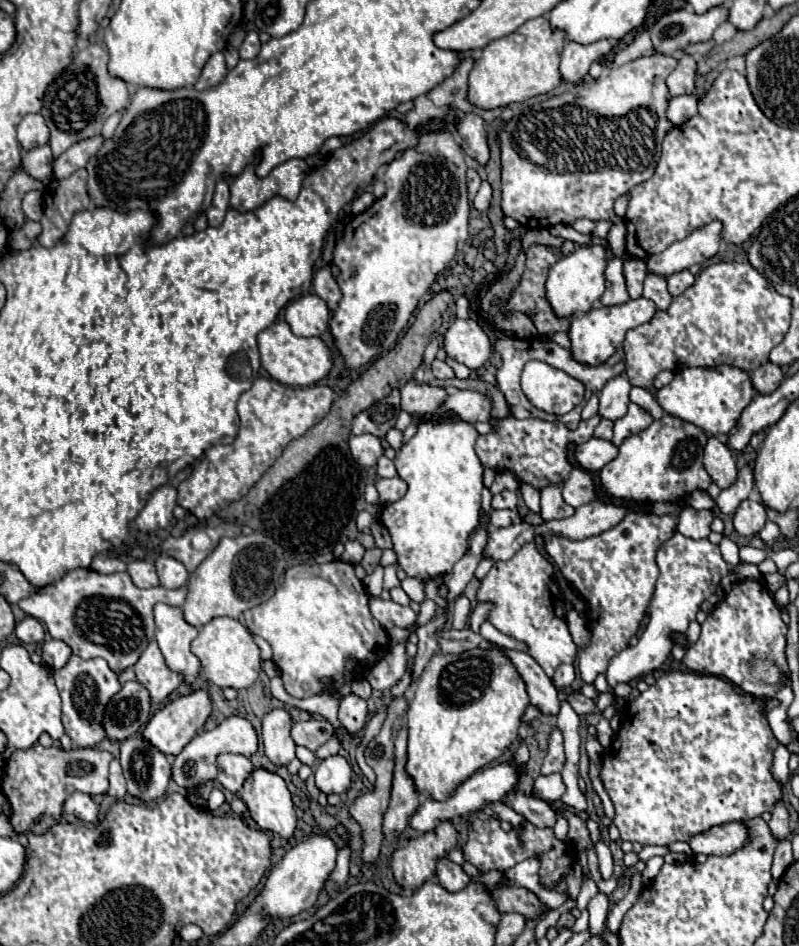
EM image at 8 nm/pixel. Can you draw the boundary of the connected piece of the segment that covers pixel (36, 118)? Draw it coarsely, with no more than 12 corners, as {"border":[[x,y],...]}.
{"border":[[25,115],[17,139],[25,151],[49,143],[41,115]]}

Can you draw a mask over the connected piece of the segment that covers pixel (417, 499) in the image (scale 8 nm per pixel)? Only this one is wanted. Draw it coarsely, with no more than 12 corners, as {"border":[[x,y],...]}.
{"border":[[421,423],[379,519],[407,577],[451,571],[479,525],[473,425]]}

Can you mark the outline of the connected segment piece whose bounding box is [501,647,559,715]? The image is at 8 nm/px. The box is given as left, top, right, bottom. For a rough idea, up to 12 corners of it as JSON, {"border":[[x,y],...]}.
{"border":[[501,651],[521,675],[531,703],[557,715],[557,689],[523,651]]}

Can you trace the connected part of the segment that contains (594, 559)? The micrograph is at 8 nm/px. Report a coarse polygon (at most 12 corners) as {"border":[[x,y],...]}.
{"border":[[671,515],[545,541],[589,603],[585,683],[639,631]]}

